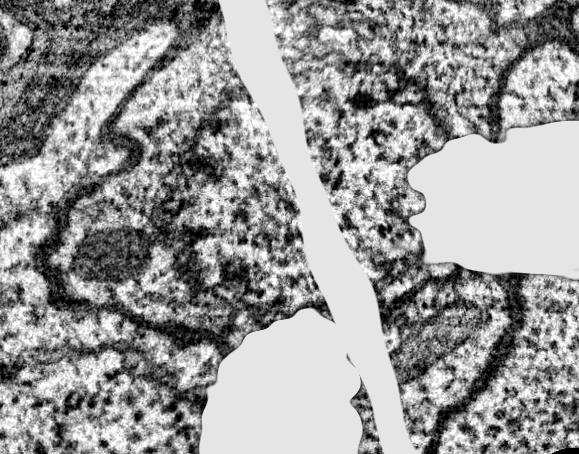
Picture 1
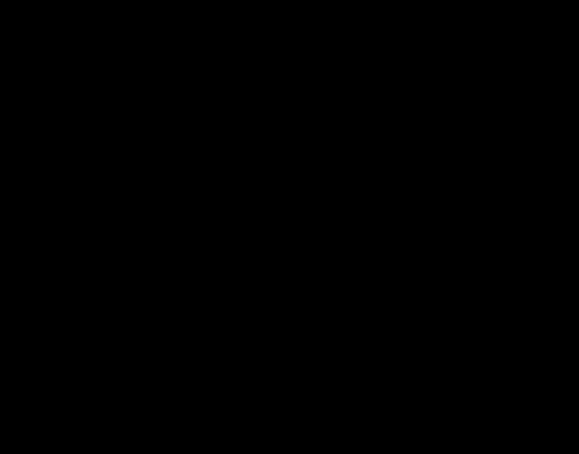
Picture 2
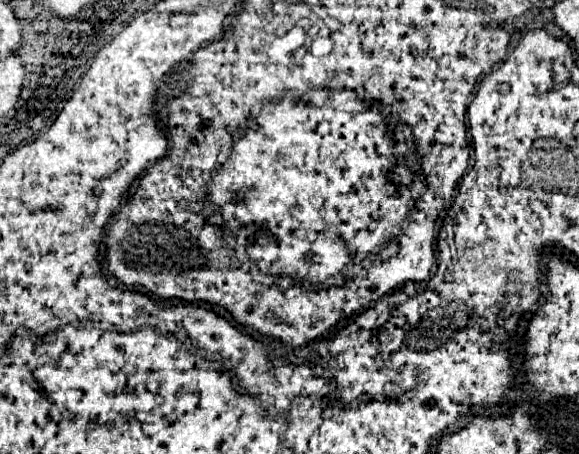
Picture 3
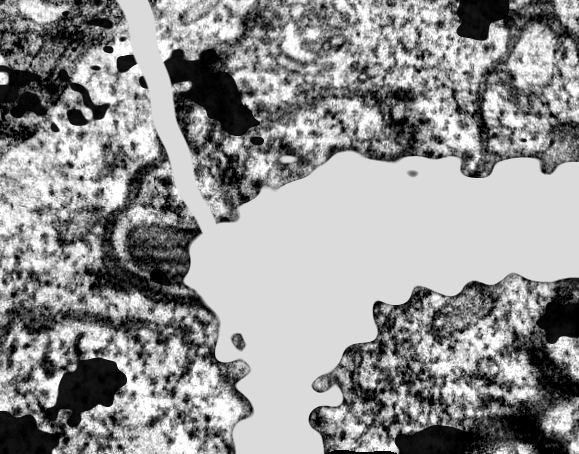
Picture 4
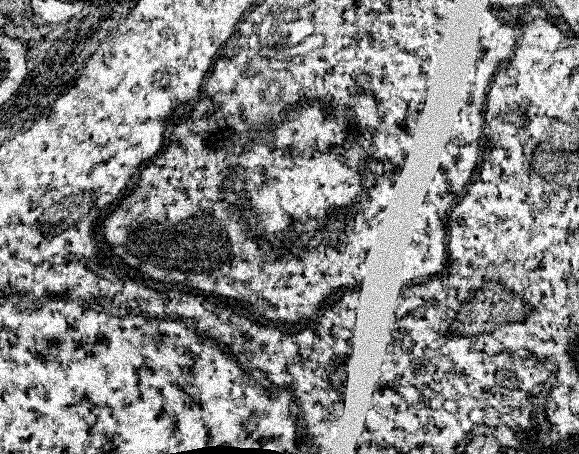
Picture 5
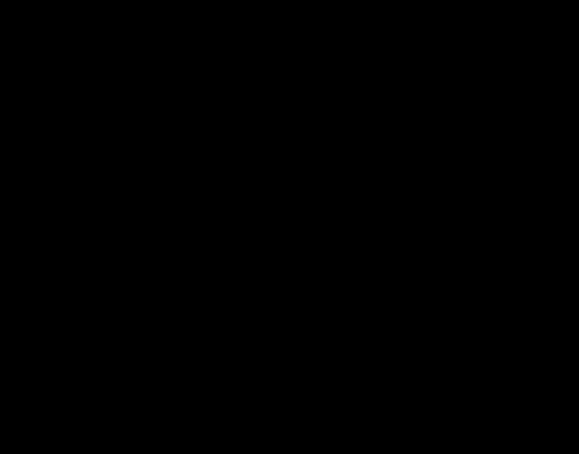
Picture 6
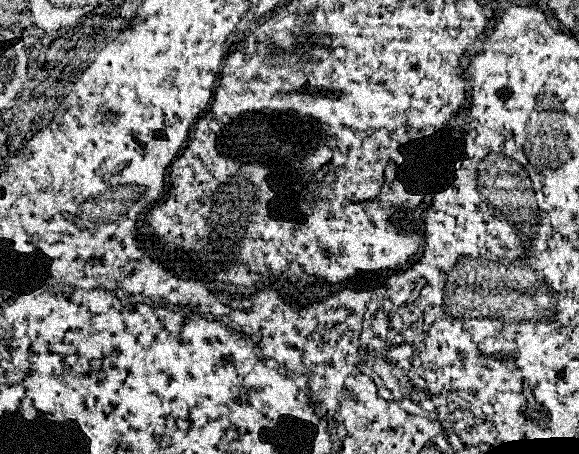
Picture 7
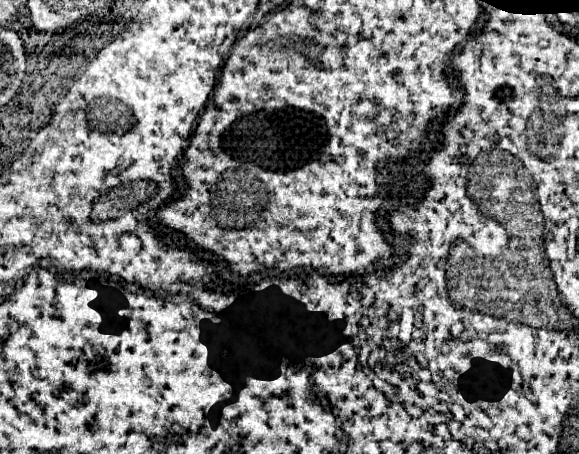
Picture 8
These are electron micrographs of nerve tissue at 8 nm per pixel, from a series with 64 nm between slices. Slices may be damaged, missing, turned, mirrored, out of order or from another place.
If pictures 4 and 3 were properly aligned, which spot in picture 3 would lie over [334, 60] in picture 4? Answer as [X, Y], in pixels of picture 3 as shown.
[319, 64]

